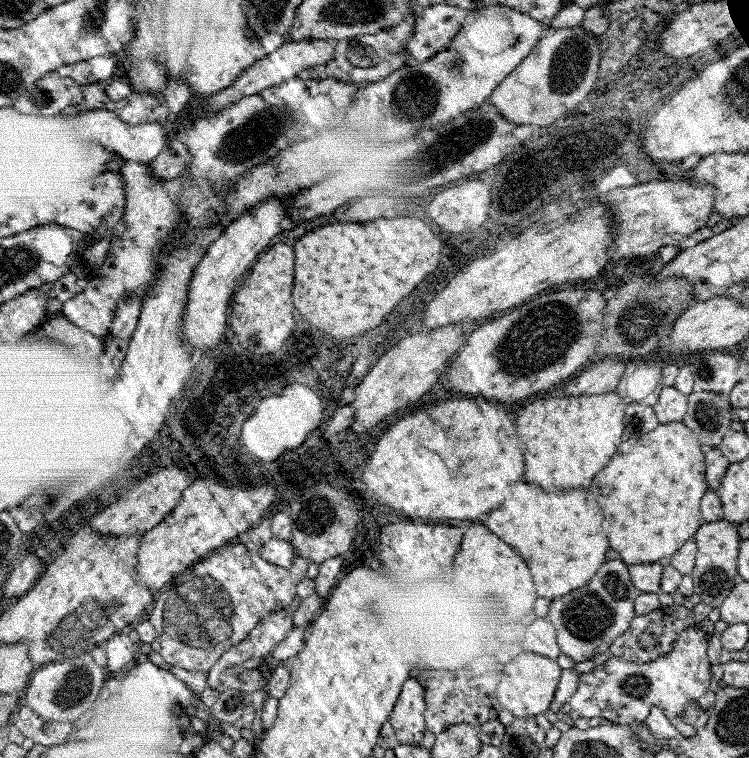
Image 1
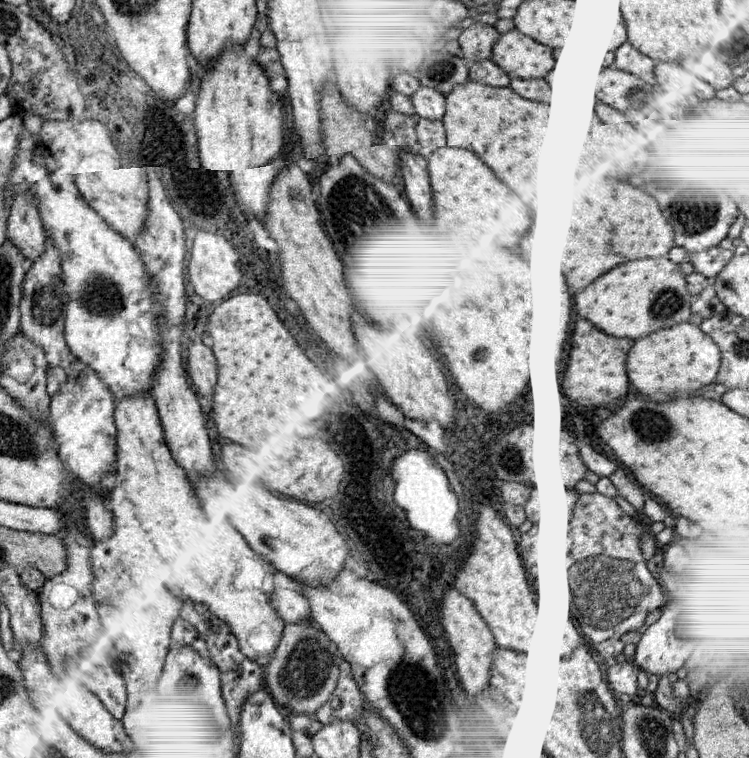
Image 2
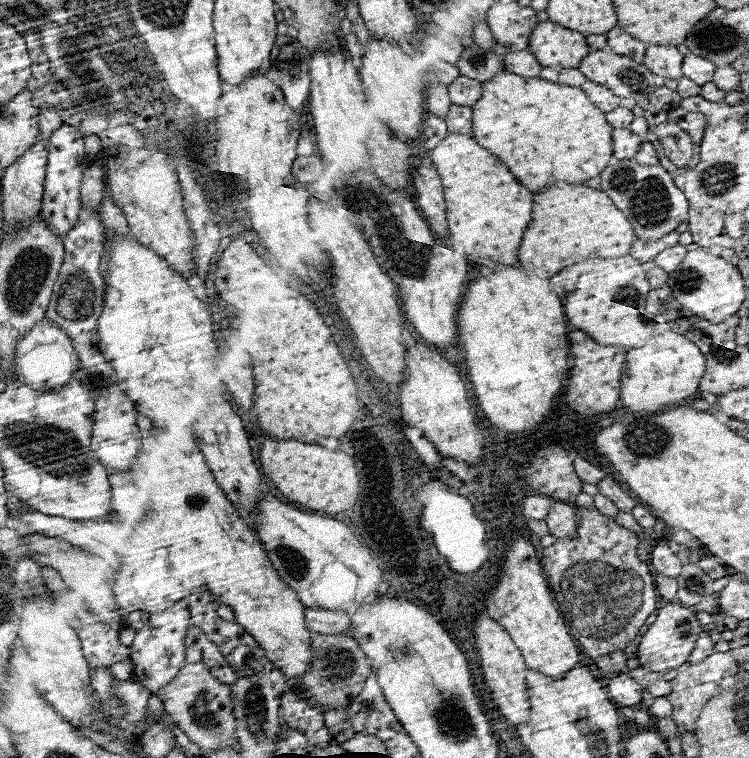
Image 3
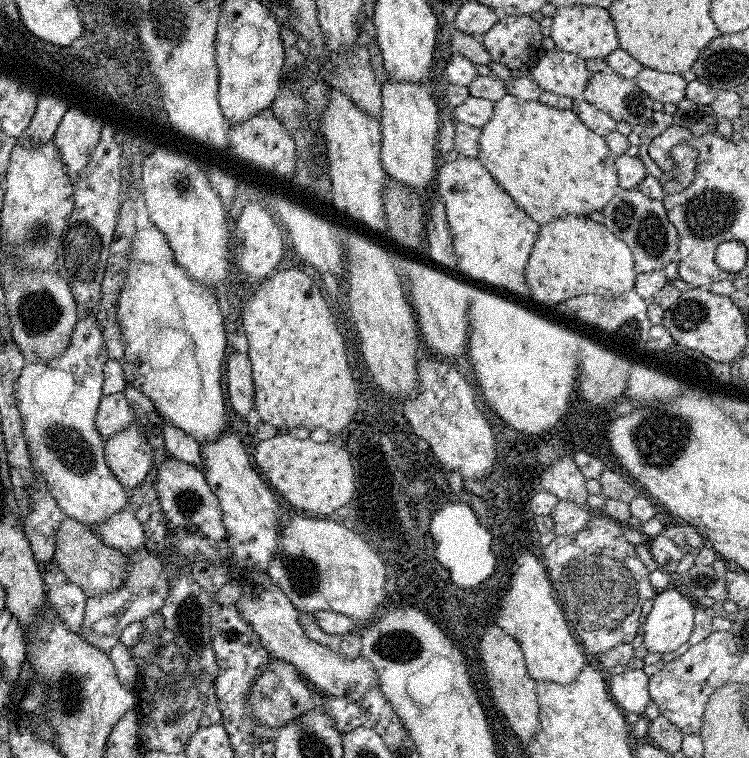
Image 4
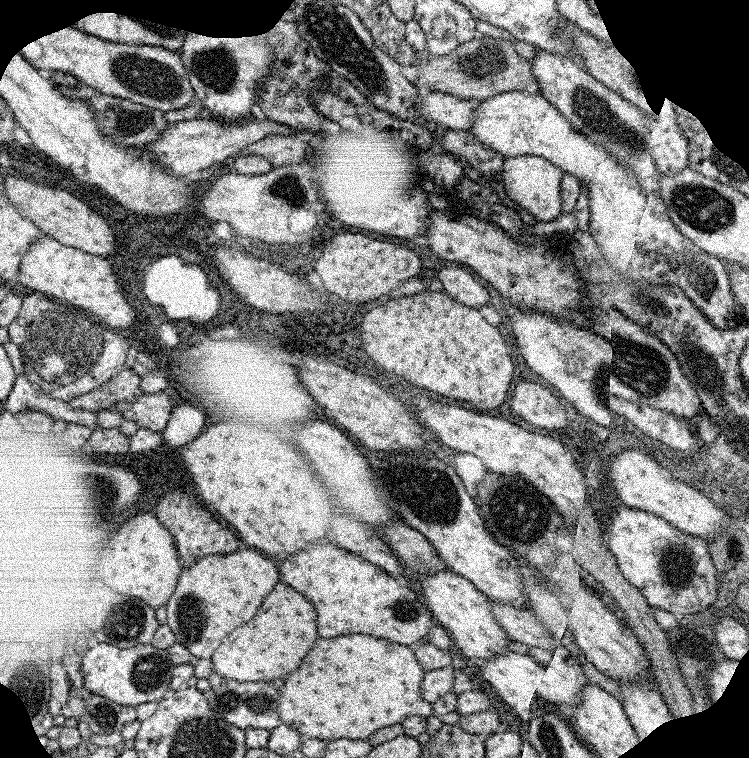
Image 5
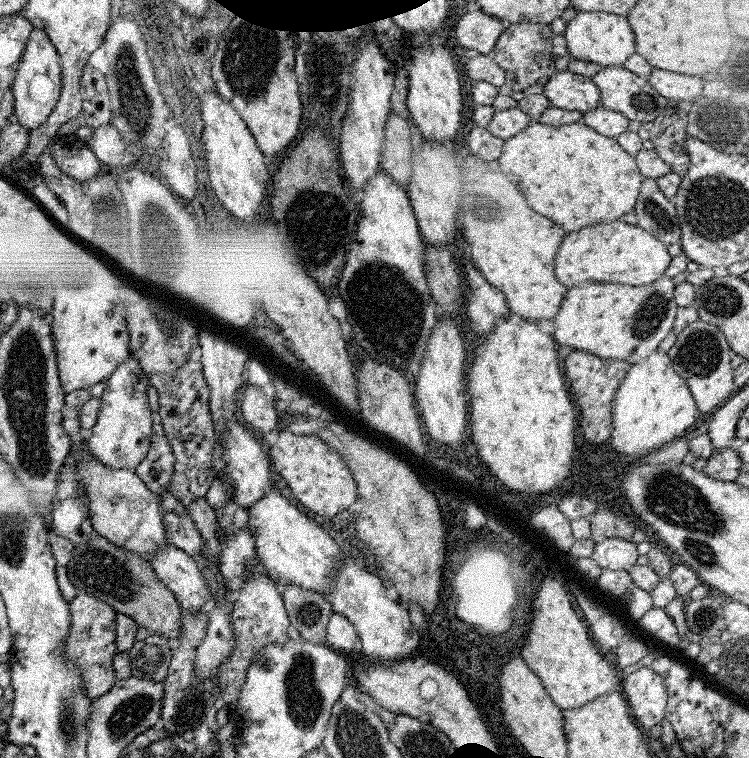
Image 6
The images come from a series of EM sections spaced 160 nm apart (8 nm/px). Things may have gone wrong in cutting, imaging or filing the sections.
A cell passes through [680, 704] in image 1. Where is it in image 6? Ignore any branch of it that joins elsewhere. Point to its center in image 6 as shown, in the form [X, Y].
[728, 205]

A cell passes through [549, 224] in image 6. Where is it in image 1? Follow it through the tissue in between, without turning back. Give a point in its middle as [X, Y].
[565, 441]

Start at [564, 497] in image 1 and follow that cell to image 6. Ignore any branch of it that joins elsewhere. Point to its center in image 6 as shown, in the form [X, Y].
[615, 253]

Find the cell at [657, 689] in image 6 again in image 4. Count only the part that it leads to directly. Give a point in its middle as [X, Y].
[632, 689]

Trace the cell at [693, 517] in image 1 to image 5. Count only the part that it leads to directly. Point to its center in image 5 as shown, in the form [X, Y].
[349, 686]

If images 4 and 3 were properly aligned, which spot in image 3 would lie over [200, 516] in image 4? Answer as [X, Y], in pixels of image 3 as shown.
[209, 520]

